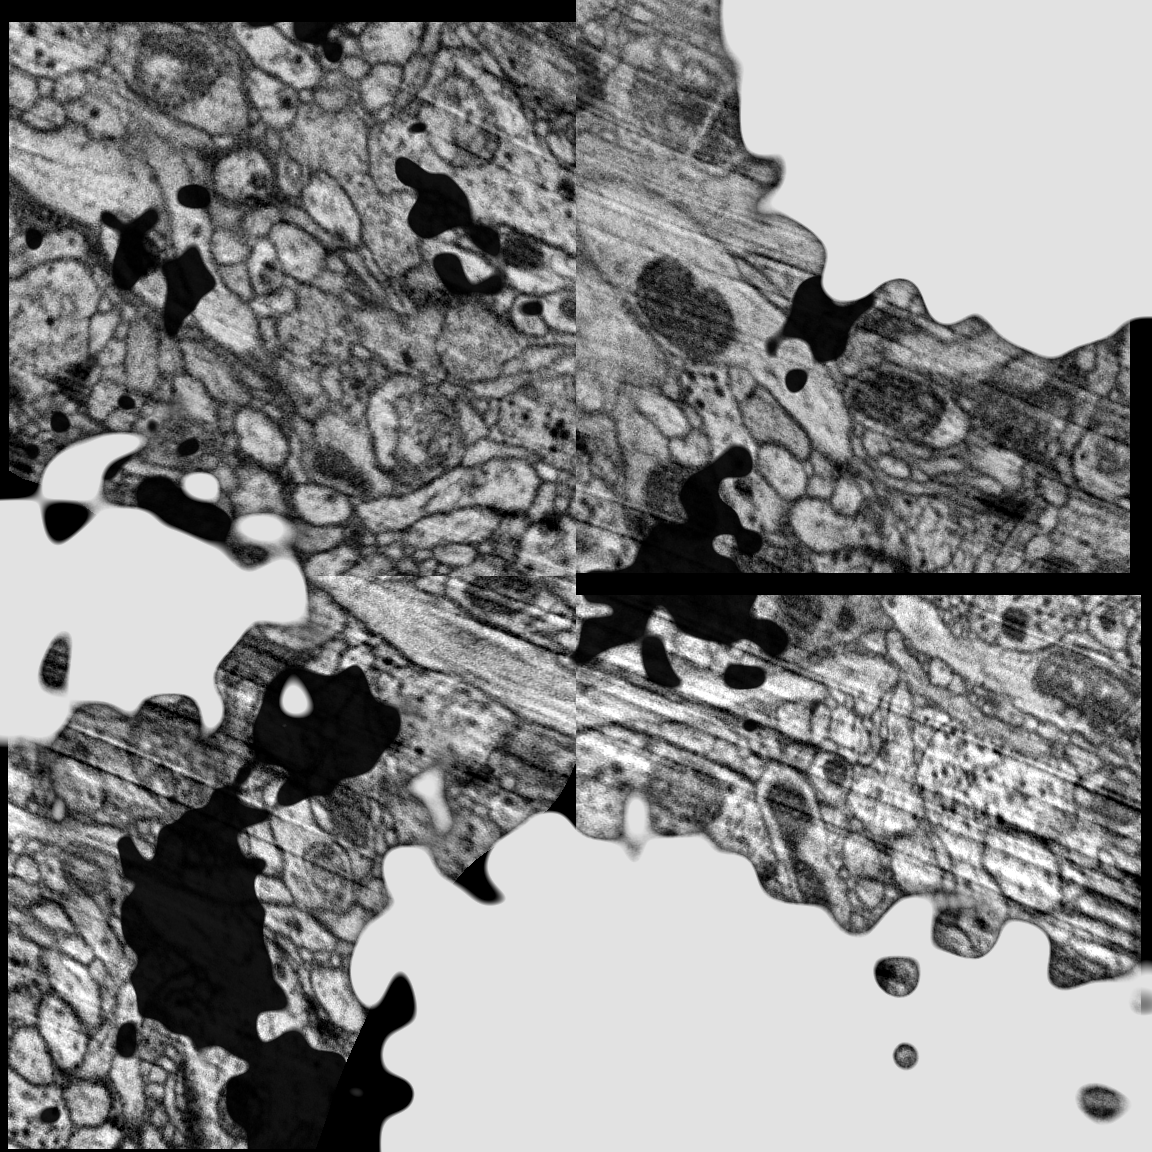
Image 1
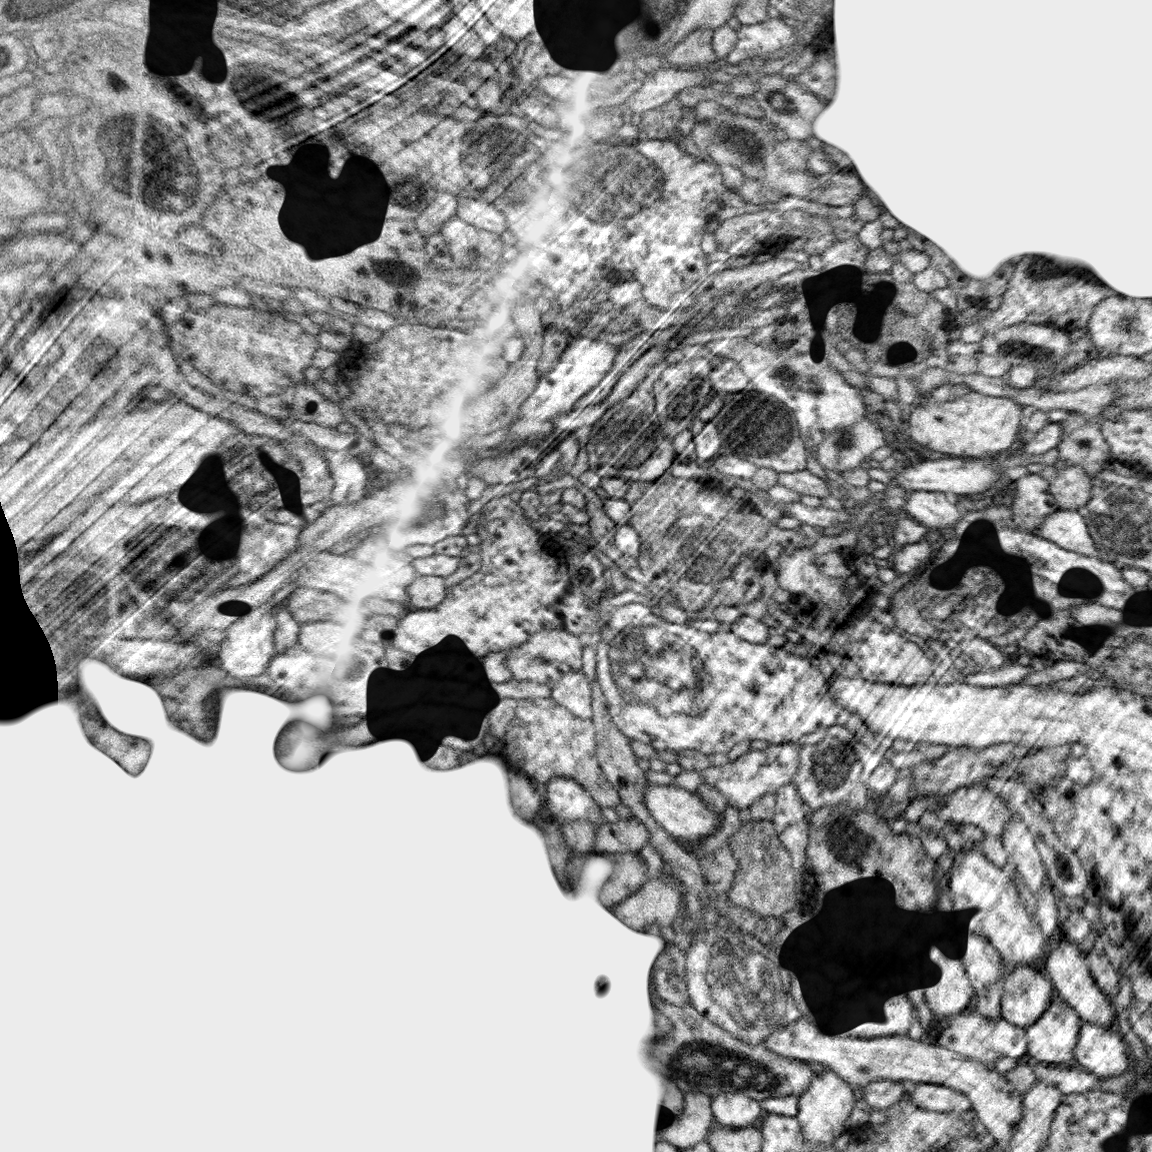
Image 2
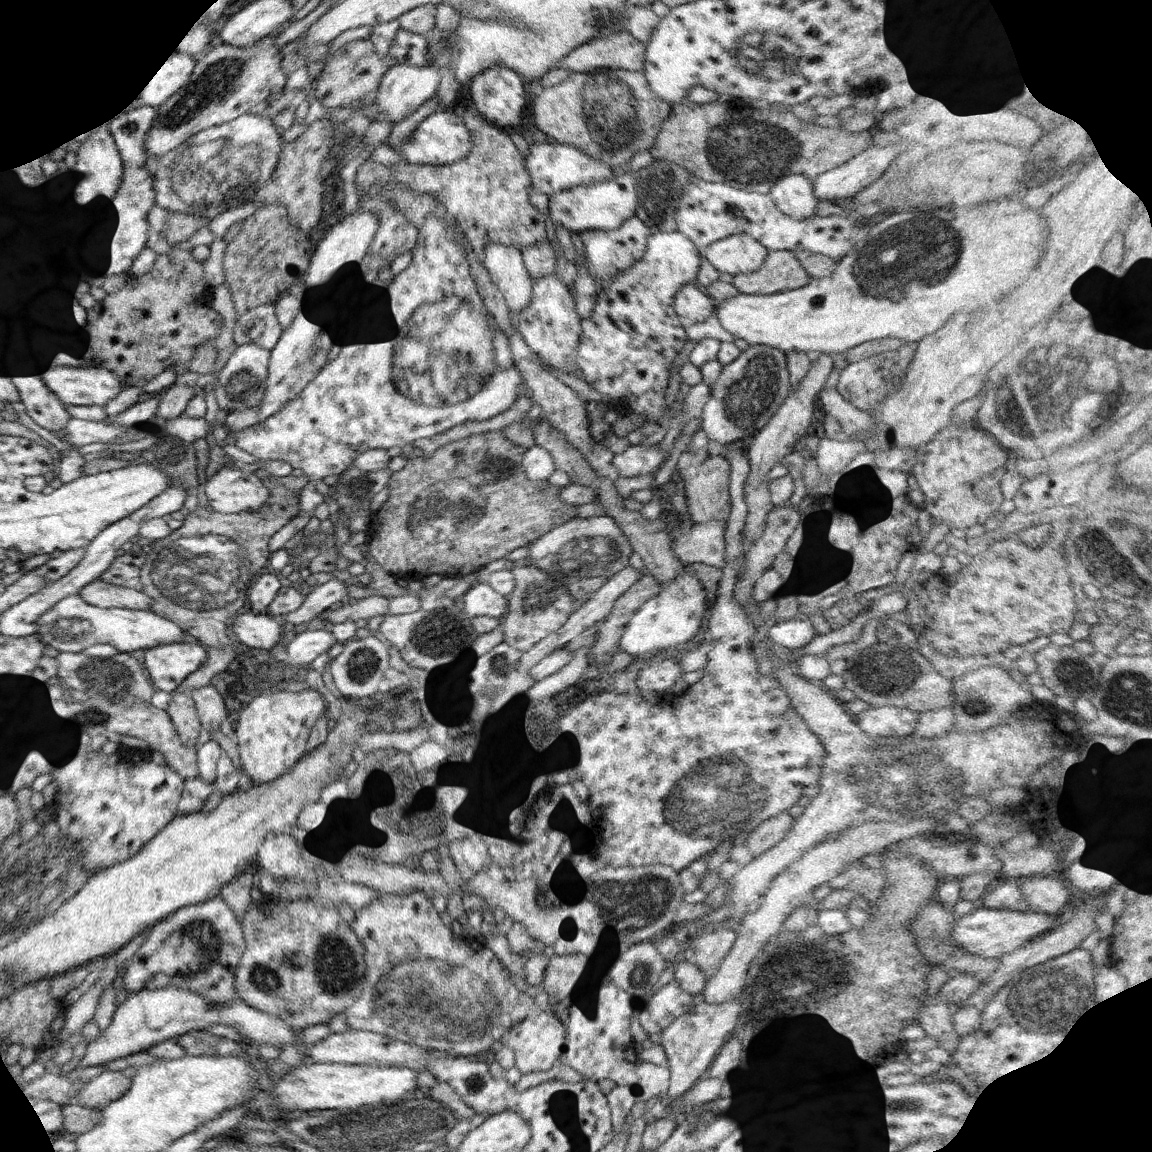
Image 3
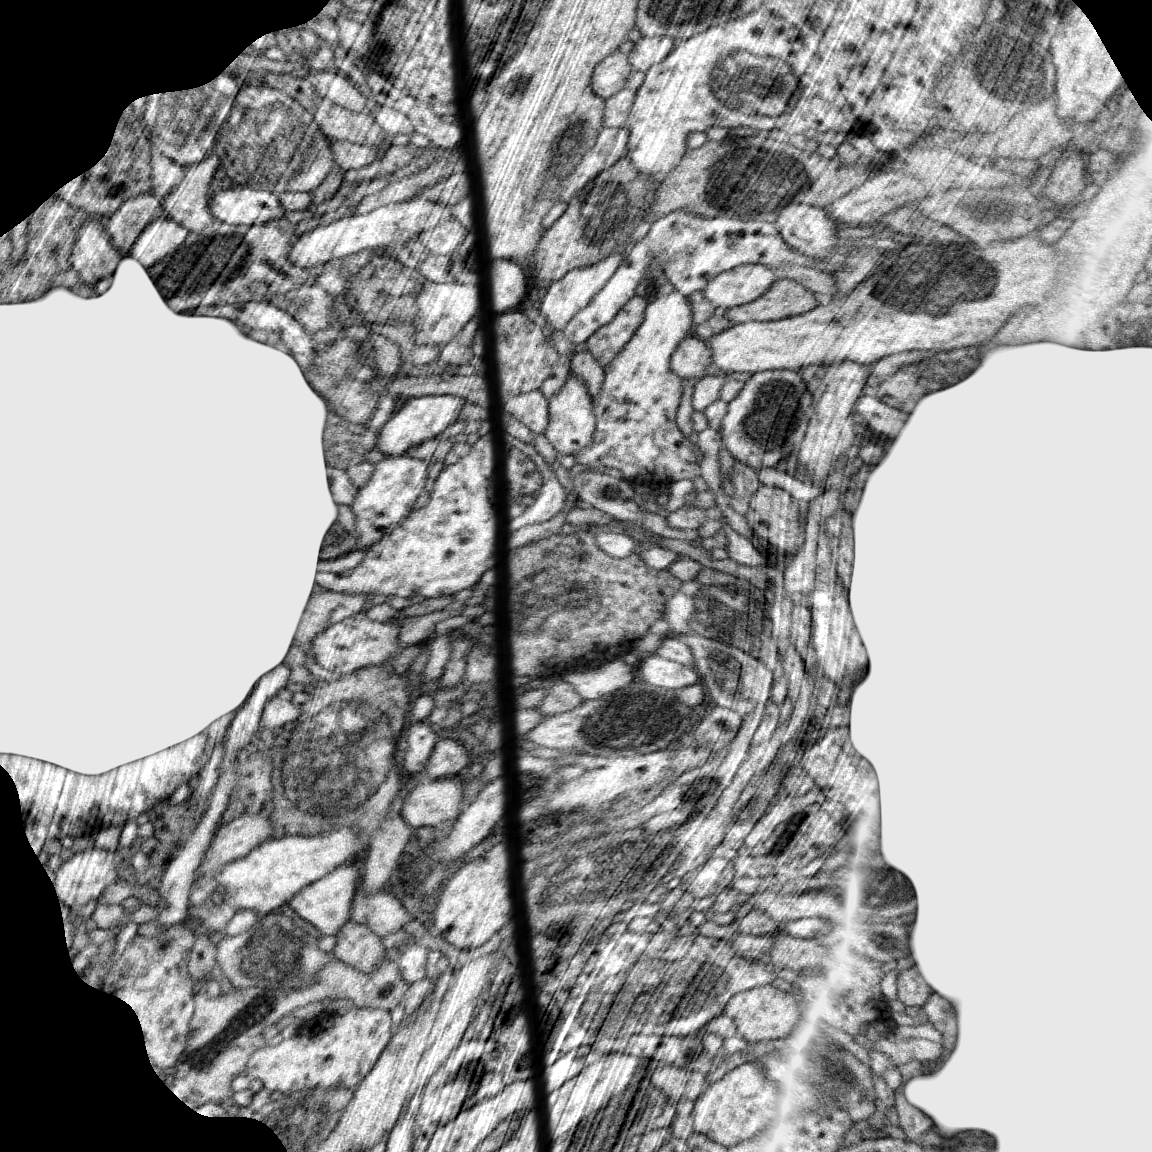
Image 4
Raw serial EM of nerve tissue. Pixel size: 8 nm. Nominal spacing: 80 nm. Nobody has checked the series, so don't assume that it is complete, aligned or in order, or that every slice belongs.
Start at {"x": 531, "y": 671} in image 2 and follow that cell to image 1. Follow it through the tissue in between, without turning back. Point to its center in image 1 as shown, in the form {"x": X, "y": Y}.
{"x": 396, "y": 39}

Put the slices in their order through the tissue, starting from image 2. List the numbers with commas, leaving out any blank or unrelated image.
2, 4, 3, 1

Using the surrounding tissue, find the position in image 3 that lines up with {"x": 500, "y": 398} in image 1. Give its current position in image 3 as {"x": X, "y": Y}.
{"x": 205, "y": 261}

